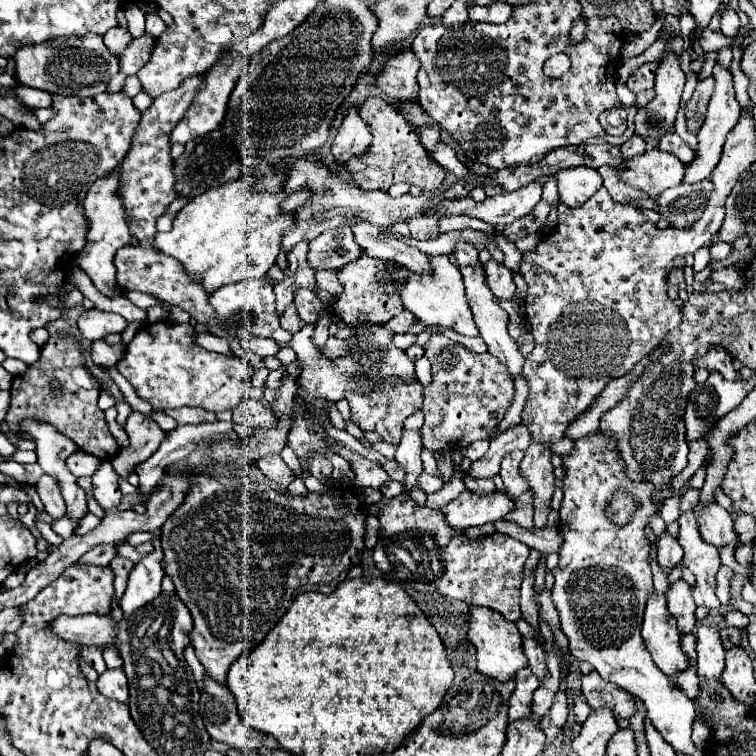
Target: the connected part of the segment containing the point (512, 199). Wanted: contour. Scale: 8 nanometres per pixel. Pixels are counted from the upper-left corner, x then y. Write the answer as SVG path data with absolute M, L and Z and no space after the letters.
M532 181L530 185L514 193L498 193L494 197L486 197L480 203L474 203L470 197L460 201L444 201L436 207L436 215L470 215L494 227L504 227L508 223L514 223L516 219L526 217L540 199L542 183Z

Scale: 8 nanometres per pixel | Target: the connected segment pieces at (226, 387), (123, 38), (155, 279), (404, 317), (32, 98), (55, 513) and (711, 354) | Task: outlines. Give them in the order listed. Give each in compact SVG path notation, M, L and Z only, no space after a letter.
M146 323L138 329L124 357L116 365L118 373L128 379L136 395L146 399L154 411L166 407L204 407L218 413L240 405L242 397L252 387L254 367L236 353L222 355L206 351L194 343L194 329L190 323Z
M116 25L116 27L112 27L112 31L106 31L106 33L104 33L104 43L106 43L106 47L108 47L114 55L120 55L130 41L132 41L130 31L124 29L124 27L120 27L120 25Z
M202 75L186 79L182 87L156 97L152 107L142 113L142 119L130 143L130 151L120 165L118 195L122 197L122 201L126 201L131 239L126 247L116 251L114 265L116 265L116 281L120 289L148 293L164 303L184 309L198 323L208 323L214 311L212 305L208 303L206 291L184 273L184 267L176 259L170 259L168 255L152 249L152 241L156 235L156 221L160 215L166 213L166 207L178 197L174 191L174 177L172 177L170 133L178 123L178 119L186 113L194 95L200 89L200 83L202 83Z
M402 311L400 315L392 317L392 319L386 323L386 327L388 327L390 331L394 331L394 333L414 333L414 335L418 335L418 333L422 333L422 331L426 329L426 325L422 325L422 323L416 319L416 315L412 315L410 311Z
M22 85L16 87L16 99L20 99L30 109L34 109L34 107L50 107L52 105L52 93L40 91L40 89L22 87Z
M44 473L44 475L38 479L38 483L36 483L36 493L40 495L40 501L42 501L44 509L46 509L46 513L48 513L54 521L60 519L60 517L64 517L66 507L64 507L64 499L62 499L62 495L60 495L60 487L58 487L58 483L56 483L54 477L50 477L50 475Z
M712 347L700 361L698 367L702 369L710 369L710 371L720 371L726 379L740 379L740 375L736 373L734 365L732 365L732 355L728 355L728 351L724 353L722 347Z

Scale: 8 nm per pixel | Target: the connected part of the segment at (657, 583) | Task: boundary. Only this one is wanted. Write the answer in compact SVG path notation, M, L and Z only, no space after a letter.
M652 543L652 551L650 551L650 567L652 567L652 575L654 575L654 591L664 595L670 587L670 581L668 581L668 573L662 571L656 563L656 543Z

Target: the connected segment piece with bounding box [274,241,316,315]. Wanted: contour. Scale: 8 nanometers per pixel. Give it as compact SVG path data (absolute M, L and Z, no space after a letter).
M298 243L292 253L288 253L288 269L284 273L284 279L274 285L276 293L276 311L282 315L282 311L292 303L294 291L300 287L316 287L316 277L312 267L308 267L308 243Z

